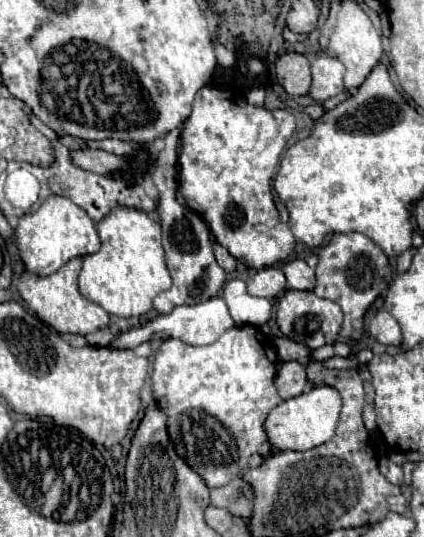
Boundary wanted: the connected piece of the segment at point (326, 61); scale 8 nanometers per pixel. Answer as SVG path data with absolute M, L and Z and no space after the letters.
M318 56L312 62L312 88L308 96L322 104L340 92L344 92L344 64L332 56Z

